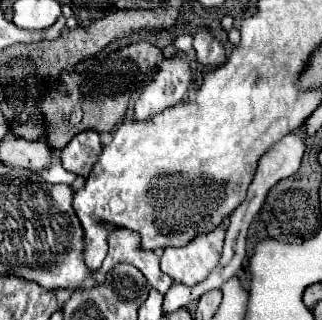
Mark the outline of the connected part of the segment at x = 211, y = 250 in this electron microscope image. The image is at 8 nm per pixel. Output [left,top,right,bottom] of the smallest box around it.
[161,226,225,286]

